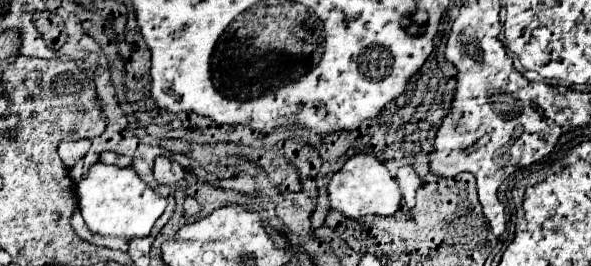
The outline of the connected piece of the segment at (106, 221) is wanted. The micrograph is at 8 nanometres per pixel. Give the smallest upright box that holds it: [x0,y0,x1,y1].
[77,163,167,239]

